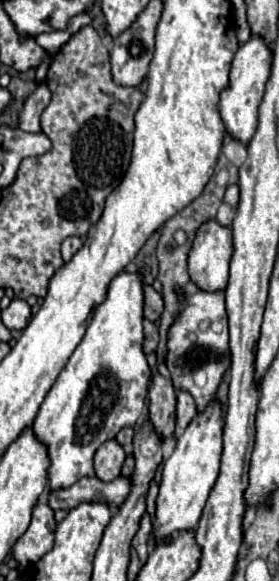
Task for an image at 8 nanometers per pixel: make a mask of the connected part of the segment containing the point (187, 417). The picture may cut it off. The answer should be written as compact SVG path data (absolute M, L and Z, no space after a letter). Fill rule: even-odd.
M180 392L178 394L178 402L176 402L176 426L178 428L186 428L196 414L198 412L196 412L194 398L188 392Z

